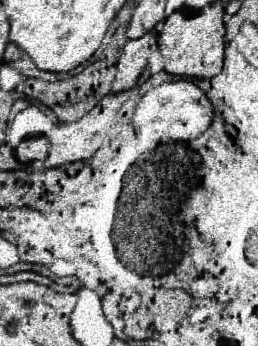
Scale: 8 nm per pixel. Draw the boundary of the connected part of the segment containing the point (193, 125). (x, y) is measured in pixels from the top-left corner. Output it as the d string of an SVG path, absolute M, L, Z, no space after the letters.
M180 80L180 82L164 82L152 90L148 90L140 104L134 110L132 122L136 128L140 128L146 136L156 136L160 142L170 142L170 140L196 140L202 132L206 132L206 128L212 122L212 108L210 102L204 94L204 90L200 90L196 84Z

